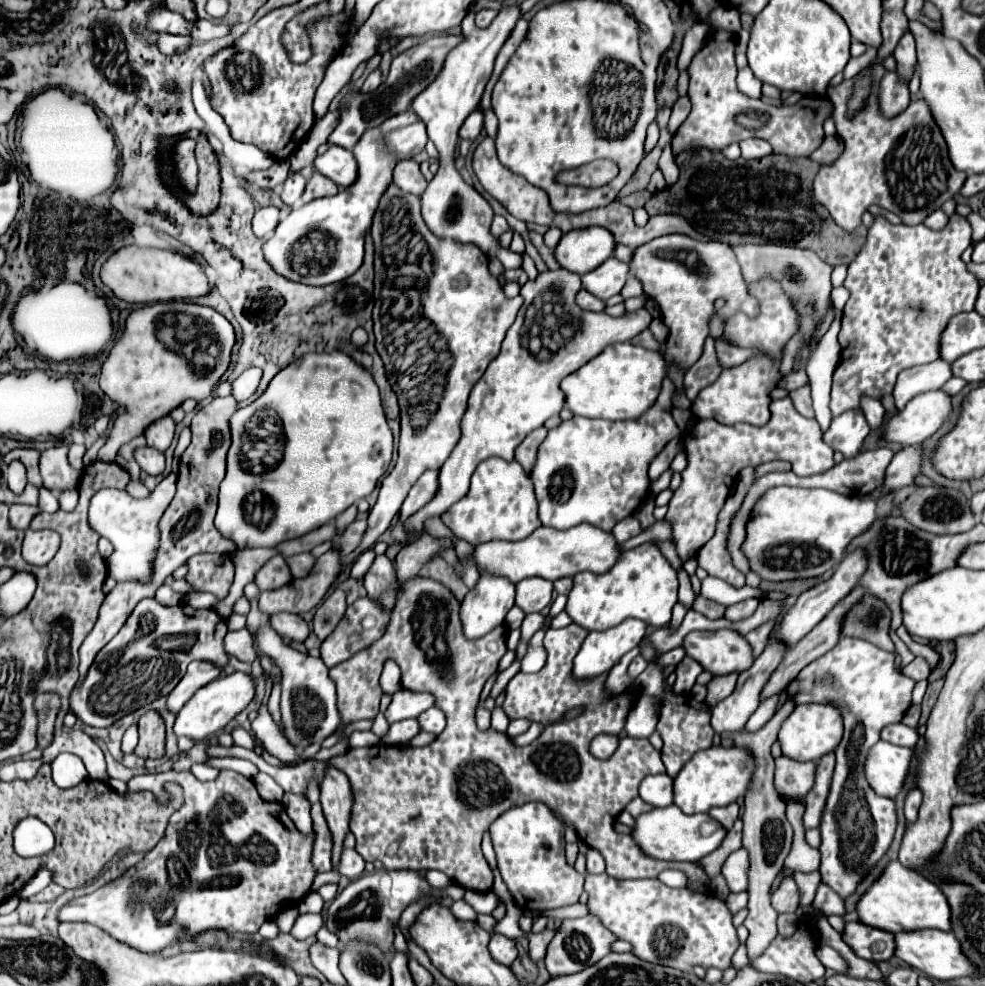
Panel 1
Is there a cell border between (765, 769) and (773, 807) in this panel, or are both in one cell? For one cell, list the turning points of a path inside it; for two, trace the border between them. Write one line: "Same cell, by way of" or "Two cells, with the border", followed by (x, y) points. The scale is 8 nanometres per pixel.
Same cell, by way of (767, 787)

